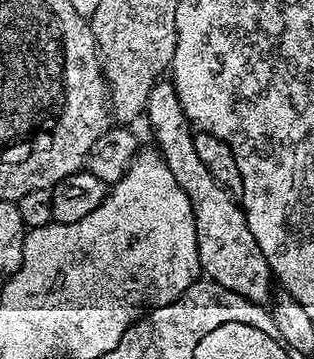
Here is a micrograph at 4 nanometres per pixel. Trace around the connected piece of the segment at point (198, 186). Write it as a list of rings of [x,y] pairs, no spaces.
[[[159,80],[154,84],[145,105],[144,117],[149,118],[150,124],[153,125],[153,134],[157,137],[156,149],[165,159],[167,168],[171,168],[171,176],[175,176],[179,188],[183,188],[193,209],[197,247],[204,277],[243,296],[249,302],[268,303],[275,279],[267,260],[259,244],[255,244],[255,236],[251,236],[251,228],[238,199],[215,180],[215,176],[199,158],[193,143],[194,127],[185,115],[185,106],[181,103],[177,87],[172,81]]]

